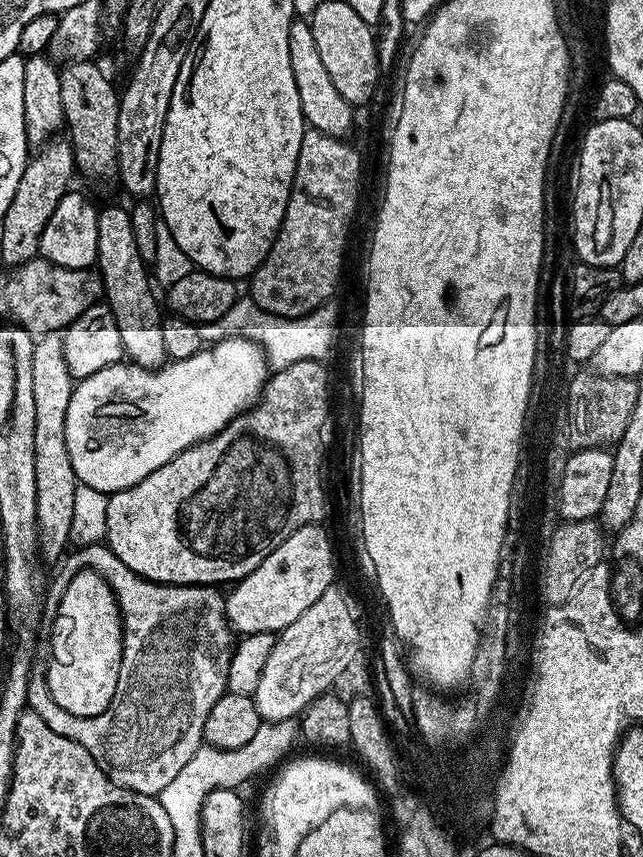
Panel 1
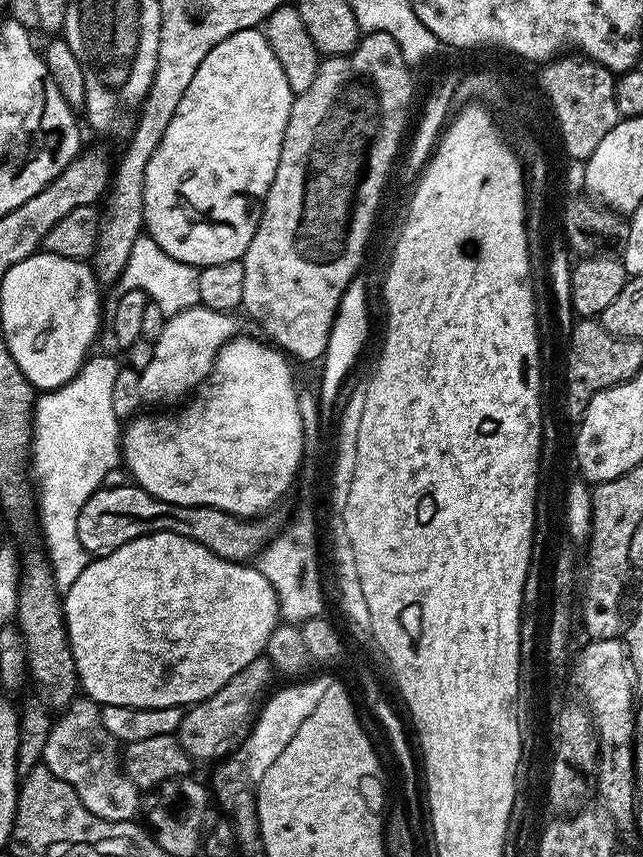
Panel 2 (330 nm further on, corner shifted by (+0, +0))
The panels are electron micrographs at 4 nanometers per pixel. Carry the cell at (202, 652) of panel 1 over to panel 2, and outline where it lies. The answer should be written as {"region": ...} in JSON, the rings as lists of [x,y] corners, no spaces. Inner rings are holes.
{"region":[[[76,698],[63,709],[46,738],[42,764],[76,791],[90,814],[106,822],[135,821],[142,808],[142,792],[129,782],[118,763],[118,744],[103,728],[101,709],[87,698]]]}

